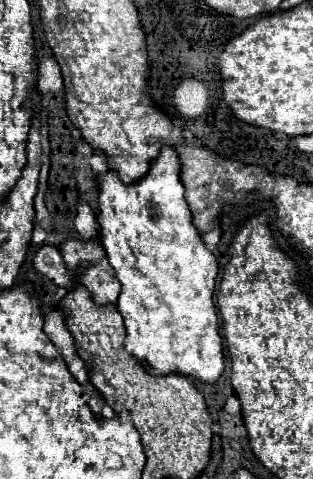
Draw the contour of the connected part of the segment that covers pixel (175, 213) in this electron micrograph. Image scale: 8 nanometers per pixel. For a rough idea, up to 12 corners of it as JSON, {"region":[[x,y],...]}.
{"region":[[165,146],[101,178],[101,244],[125,348],[213,384],[217,258]]}

